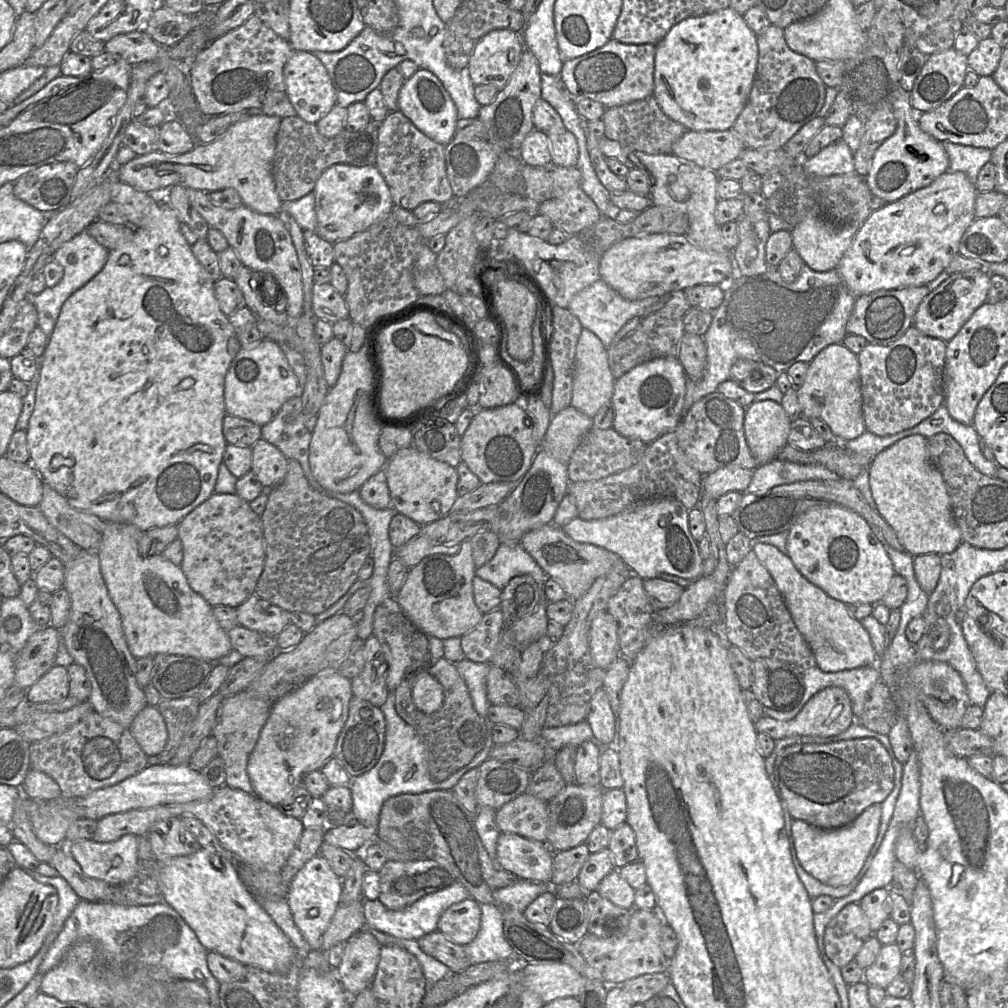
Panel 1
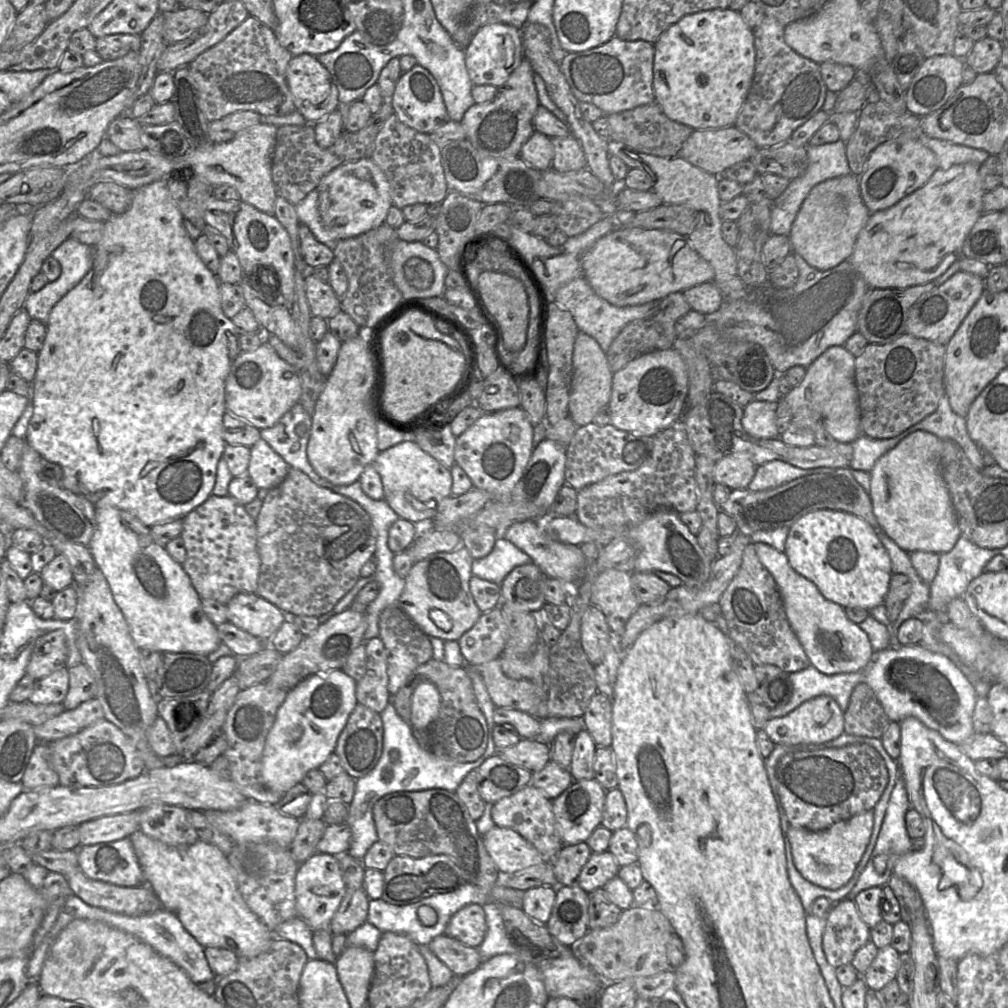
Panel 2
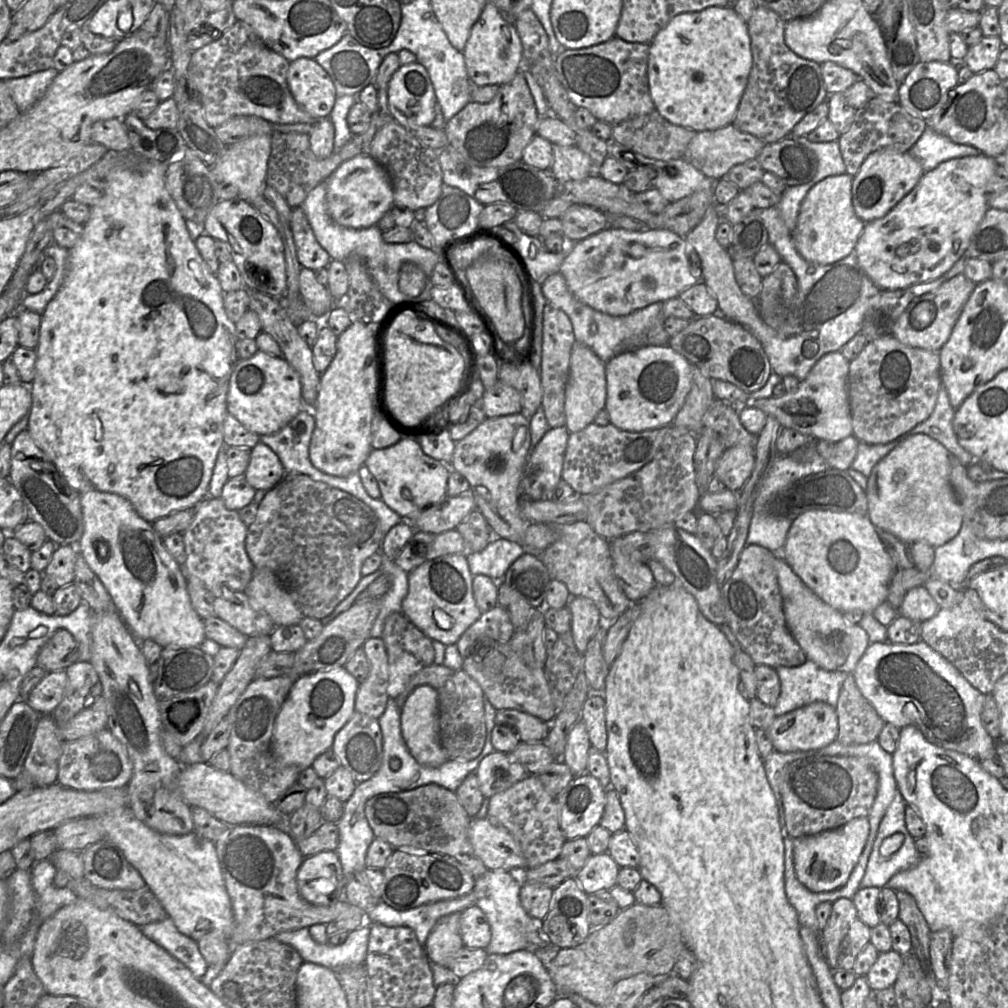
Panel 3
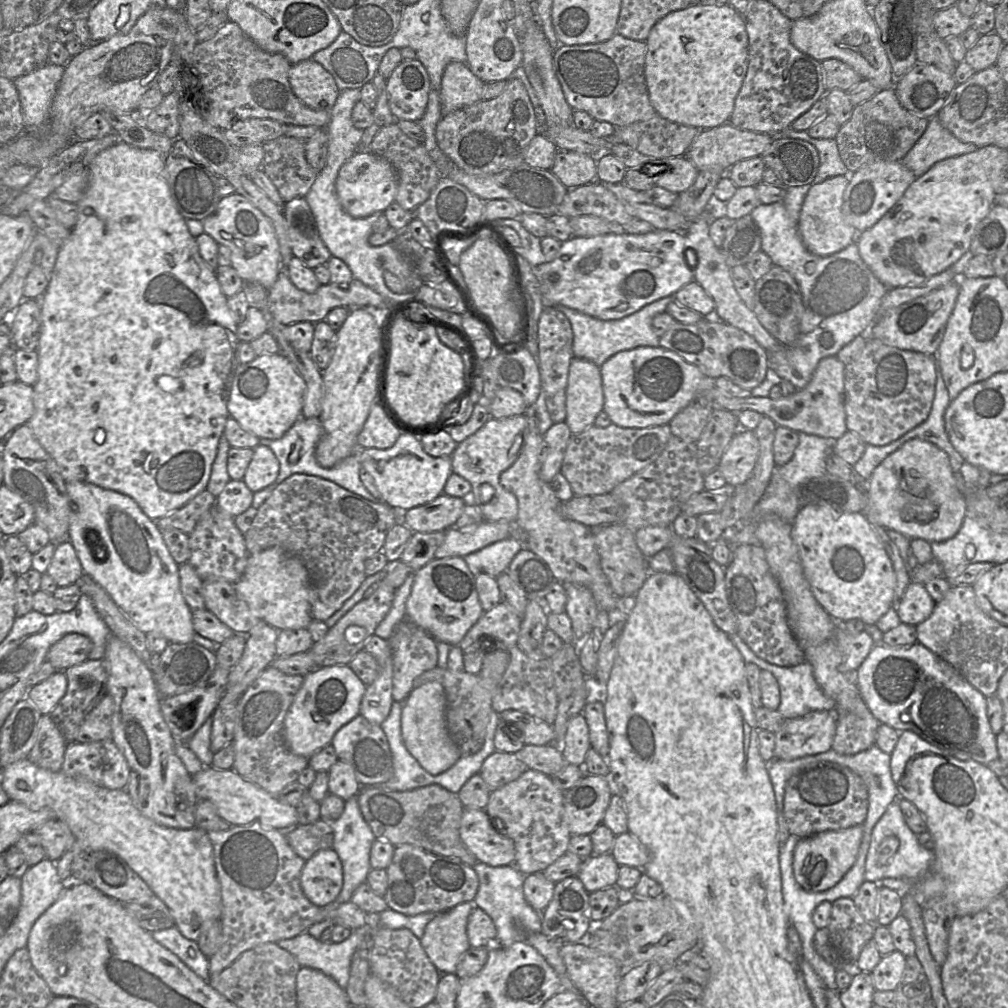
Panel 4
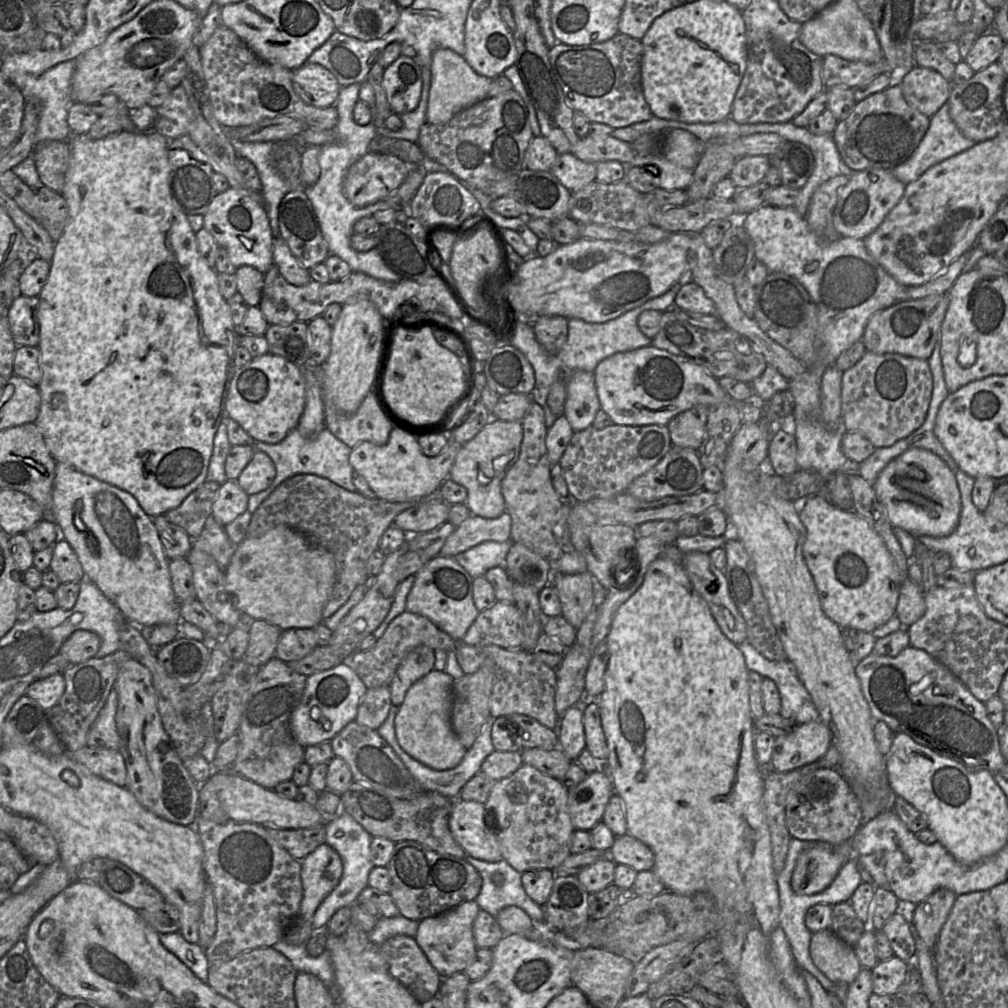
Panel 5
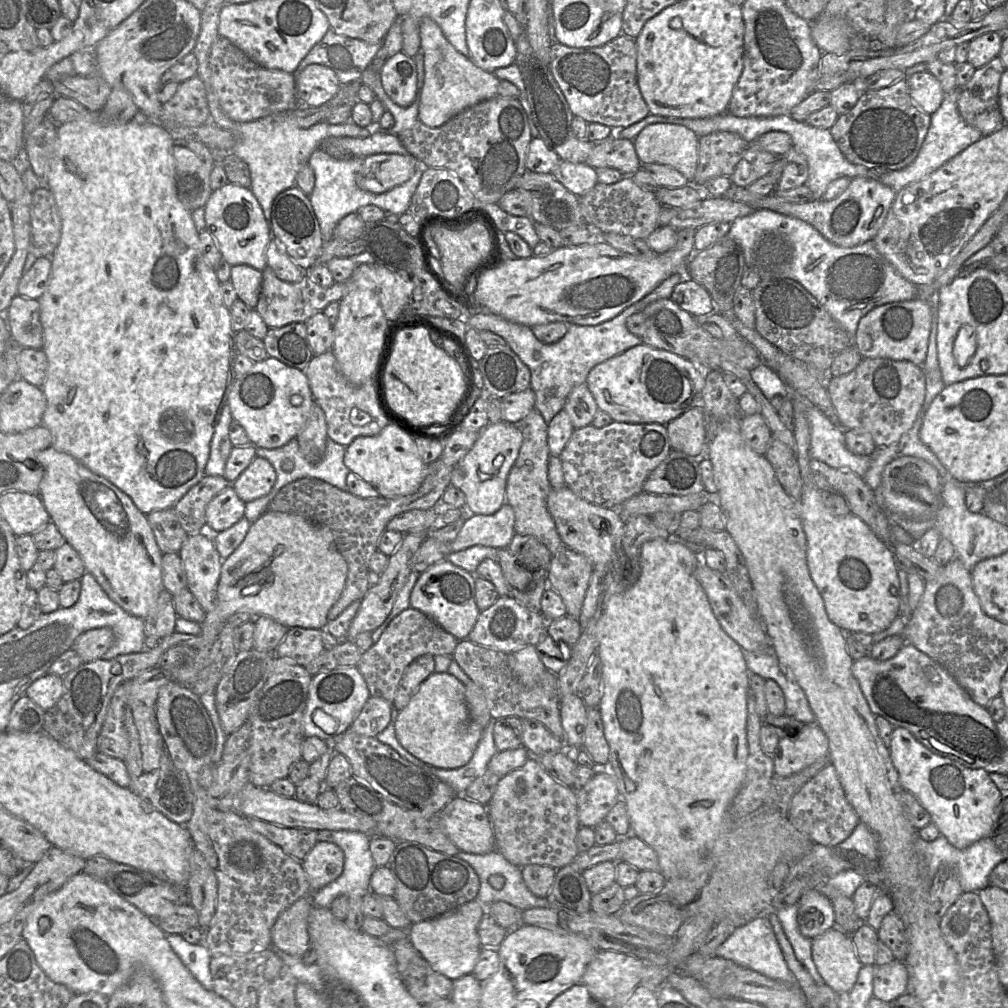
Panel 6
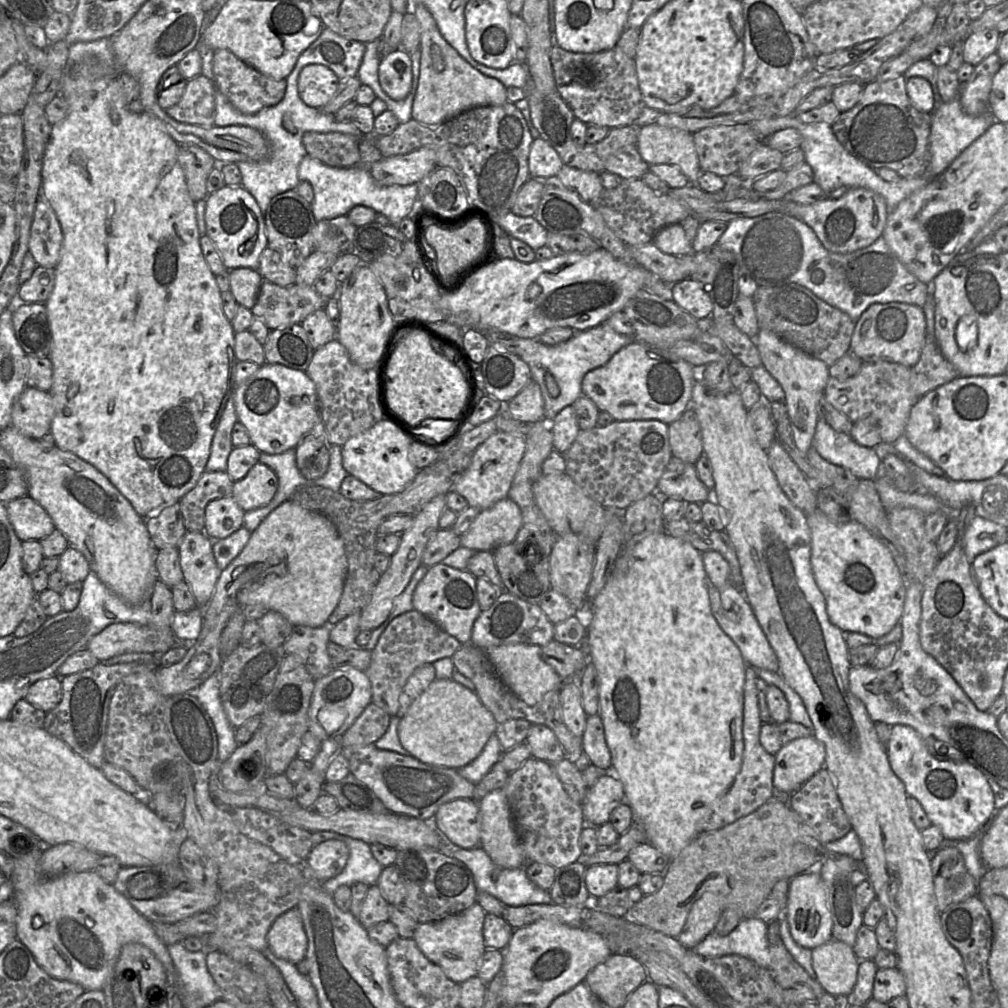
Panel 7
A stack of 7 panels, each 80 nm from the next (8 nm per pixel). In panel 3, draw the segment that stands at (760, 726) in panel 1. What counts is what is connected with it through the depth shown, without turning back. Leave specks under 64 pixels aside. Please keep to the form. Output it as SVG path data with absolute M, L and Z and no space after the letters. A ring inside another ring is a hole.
M816 701L781 716L776 716L767 729L774 750L788 753L796 751L817 751L836 740L838 735L838 716L835 707Z

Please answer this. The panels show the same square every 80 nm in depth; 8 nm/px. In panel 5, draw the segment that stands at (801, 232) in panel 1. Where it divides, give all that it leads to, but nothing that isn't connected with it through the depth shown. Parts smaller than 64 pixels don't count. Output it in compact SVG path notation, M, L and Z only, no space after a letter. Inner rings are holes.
M838 175L820 185L808 206L806 222L820 242L828 244L841 238L833 224L833 212L839 192L849 182L849 176Z

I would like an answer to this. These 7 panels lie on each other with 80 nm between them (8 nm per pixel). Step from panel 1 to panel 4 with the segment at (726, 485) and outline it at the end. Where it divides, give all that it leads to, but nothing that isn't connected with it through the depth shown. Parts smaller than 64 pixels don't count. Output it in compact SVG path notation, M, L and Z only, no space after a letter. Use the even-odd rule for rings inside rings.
M739 429L726 448L718 469L729 488L743 484L754 469L759 454L755 432Z

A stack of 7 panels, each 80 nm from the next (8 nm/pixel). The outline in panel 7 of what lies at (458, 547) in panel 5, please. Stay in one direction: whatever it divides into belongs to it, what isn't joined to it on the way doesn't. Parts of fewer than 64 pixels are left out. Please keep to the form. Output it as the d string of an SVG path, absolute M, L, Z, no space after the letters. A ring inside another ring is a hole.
M506 497L480 510L468 530L460 536L460 546L474 551L494 551L498 546L512 543L522 525L522 513L519 506Z

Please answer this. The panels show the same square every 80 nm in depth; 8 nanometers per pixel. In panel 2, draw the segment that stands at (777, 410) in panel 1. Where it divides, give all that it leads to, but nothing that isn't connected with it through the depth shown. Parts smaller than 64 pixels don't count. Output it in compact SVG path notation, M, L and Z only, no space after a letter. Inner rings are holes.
M753 400L743 407L742 426L752 437L773 439L780 437L776 423L777 403Z

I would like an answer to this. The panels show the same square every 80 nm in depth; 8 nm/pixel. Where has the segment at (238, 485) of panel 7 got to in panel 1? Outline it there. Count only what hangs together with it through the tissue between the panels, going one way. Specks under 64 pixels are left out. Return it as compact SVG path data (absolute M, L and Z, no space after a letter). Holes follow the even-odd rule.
M263 438L258 439L251 448L251 471L264 487L277 486L286 476L288 458Z

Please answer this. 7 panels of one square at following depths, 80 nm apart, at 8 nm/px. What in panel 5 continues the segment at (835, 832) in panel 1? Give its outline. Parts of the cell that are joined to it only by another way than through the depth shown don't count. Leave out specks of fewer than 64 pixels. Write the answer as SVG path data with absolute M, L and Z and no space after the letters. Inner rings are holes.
M851 840L842 844L815 842L797 858L791 887L799 895L814 894L827 888L842 866L852 859Z

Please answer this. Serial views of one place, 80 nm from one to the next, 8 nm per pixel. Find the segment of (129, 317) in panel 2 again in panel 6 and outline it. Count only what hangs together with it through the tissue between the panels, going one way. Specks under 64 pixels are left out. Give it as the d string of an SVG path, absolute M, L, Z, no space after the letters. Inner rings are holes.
M87 113L79 120L57 124L57 137L55 140L54 154L50 162L48 176L43 185L46 185L54 195L59 216L61 218L62 233L60 241L51 256L51 274L49 284L38 299L40 304L40 321L44 332L44 344L42 350L45 352L48 360L47 375L42 386L46 398L47 406L42 418L42 424L46 427L52 436L52 447L57 451L71 455L93 473L104 477L121 491L127 494L136 507L145 515L156 511L173 508L173 506L206 474L205 468L210 455L211 440L215 428L219 422L222 410L228 404L228 395L231 385L235 379L234 365L237 357L235 346L235 332L231 326L231 316L229 309L224 305L220 282L216 277L215 269L212 269L202 256L199 232L196 230L193 222L191 211L186 209L177 196L175 184L175 160L172 154L174 138L171 133L162 127L159 123L148 121L139 124L134 120L126 123L105 123L99 117L99 113Z

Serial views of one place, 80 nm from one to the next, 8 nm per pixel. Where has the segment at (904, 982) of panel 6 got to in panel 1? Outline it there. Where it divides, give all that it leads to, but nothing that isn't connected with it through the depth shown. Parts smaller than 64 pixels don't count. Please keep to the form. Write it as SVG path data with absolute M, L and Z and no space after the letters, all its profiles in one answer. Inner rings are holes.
M896 944L882 945L876 961L864 971L868 985L886 988L900 975L902 951Z

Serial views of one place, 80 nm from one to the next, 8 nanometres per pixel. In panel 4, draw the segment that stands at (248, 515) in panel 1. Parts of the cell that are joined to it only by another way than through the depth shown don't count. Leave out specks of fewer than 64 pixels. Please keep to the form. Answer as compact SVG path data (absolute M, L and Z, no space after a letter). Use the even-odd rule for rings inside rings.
M214 505L205 512L189 534L190 557L187 561L202 580L224 580L234 585L243 575L248 551L244 534L237 528L234 517Z

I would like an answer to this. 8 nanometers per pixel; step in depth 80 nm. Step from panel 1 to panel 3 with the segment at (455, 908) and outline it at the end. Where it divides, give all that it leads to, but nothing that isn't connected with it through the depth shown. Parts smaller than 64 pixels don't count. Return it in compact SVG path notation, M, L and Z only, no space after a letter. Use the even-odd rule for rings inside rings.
M476 905L461 912L460 936L465 947L486 949L491 940L491 927L487 916Z

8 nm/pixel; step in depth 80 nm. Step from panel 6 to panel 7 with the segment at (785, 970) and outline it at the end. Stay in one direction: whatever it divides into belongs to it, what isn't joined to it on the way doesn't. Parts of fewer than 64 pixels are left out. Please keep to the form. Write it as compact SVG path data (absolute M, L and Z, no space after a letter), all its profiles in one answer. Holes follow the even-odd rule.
M755 916L742 918L729 934L721 936L712 932L691 950L704 957L735 954L751 959L761 967L769 969L767 929L768 924L760 918Z

